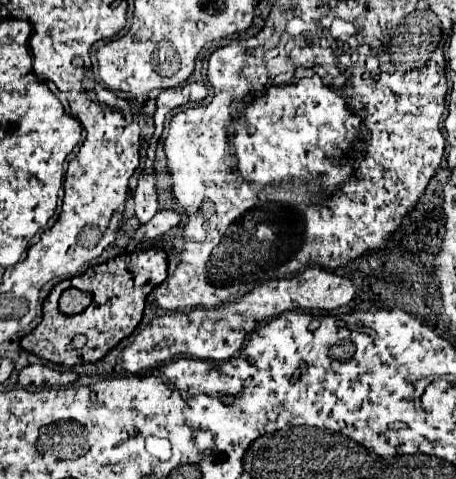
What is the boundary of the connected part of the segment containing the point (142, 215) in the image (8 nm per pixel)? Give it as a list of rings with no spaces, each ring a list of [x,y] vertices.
[[[151,175],[151,177],[147,179],[142,178],[138,181],[135,194],[132,194],[133,200],[135,200],[135,214],[137,214],[137,218],[139,218],[141,224],[149,222],[149,220],[155,216],[155,212],[159,210],[159,208],[157,208],[155,183],[154,175]]]

